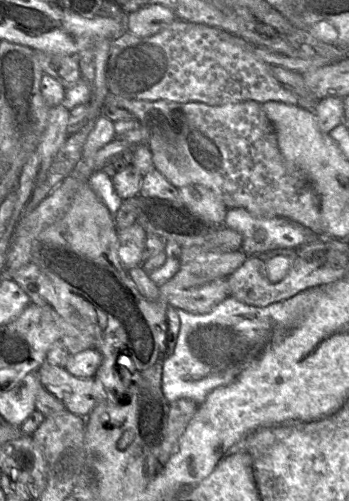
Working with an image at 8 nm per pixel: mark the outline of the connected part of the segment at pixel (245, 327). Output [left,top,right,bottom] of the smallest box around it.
[162,290,318,406]

